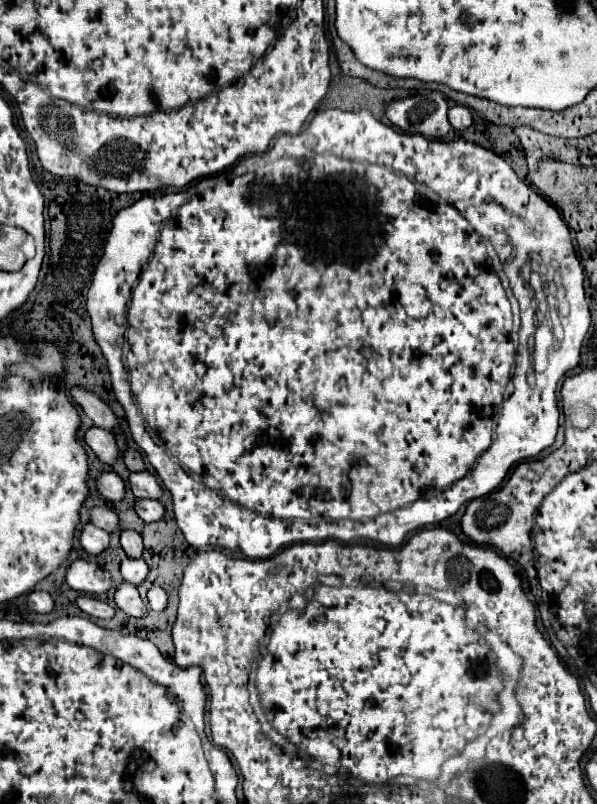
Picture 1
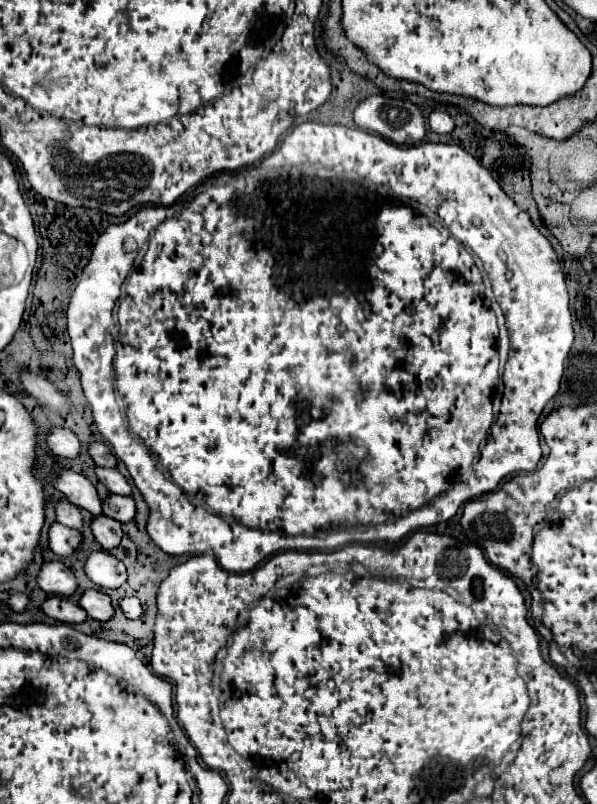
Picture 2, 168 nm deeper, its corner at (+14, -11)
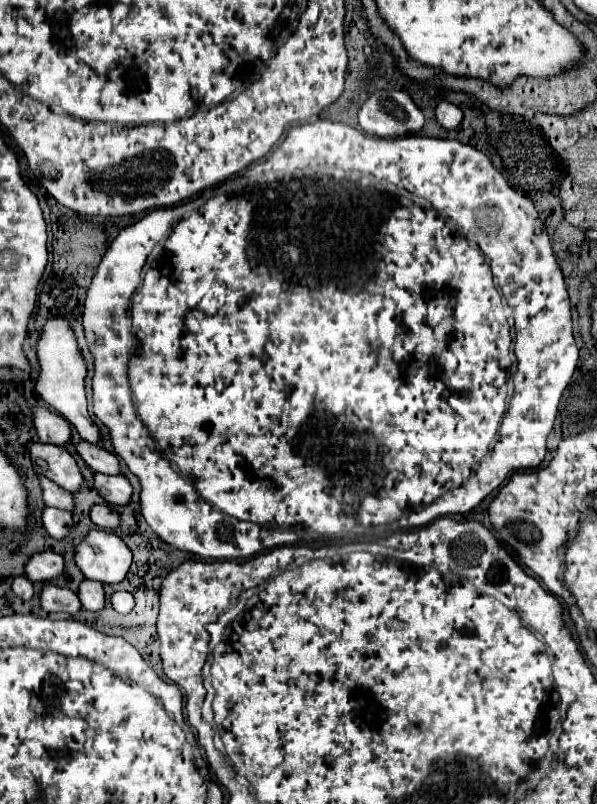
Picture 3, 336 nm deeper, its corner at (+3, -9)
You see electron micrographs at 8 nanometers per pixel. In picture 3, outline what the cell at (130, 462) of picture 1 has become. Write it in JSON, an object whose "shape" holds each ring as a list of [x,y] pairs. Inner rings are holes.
{"shape":[[[51,317],[41,329],[41,337],[37,341],[37,361],[39,361],[39,373],[33,381],[35,393],[51,405],[61,417],[65,417],[75,431],[81,435],[83,441],[99,443],[101,435],[97,425],[87,413],[87,397],[85,397],[85,377],[87,377],[87,363],[81,355],[77,335],[73,331],[73,325],[67,317]]]}

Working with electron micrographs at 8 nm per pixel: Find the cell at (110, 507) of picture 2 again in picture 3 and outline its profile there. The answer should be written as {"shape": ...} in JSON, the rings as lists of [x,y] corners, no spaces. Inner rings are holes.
{"shape":[[[93,473],[93,483],[95,489],[99,491],[99,495],[107,501],[107,503],[115,503],[115,505],[125,505],[131,499],[131,485],[123,475],[103,475],[103,473]]]}

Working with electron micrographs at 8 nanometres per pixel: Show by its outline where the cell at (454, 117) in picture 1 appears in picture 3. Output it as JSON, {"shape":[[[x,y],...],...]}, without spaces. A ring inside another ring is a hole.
{"shape":[[[441,101],[435,107],[435,117],[445,129],[455,129],[463,119],[463,111],[457,105],[449,103],[449,101]]]}

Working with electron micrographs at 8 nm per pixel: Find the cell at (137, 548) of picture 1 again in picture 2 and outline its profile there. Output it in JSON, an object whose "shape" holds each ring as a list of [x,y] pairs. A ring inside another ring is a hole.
{"shape":[[[100,515],[92,521],[92,533],[104,551],[114,551],[122,539],[122,525],[106,515]]]}

